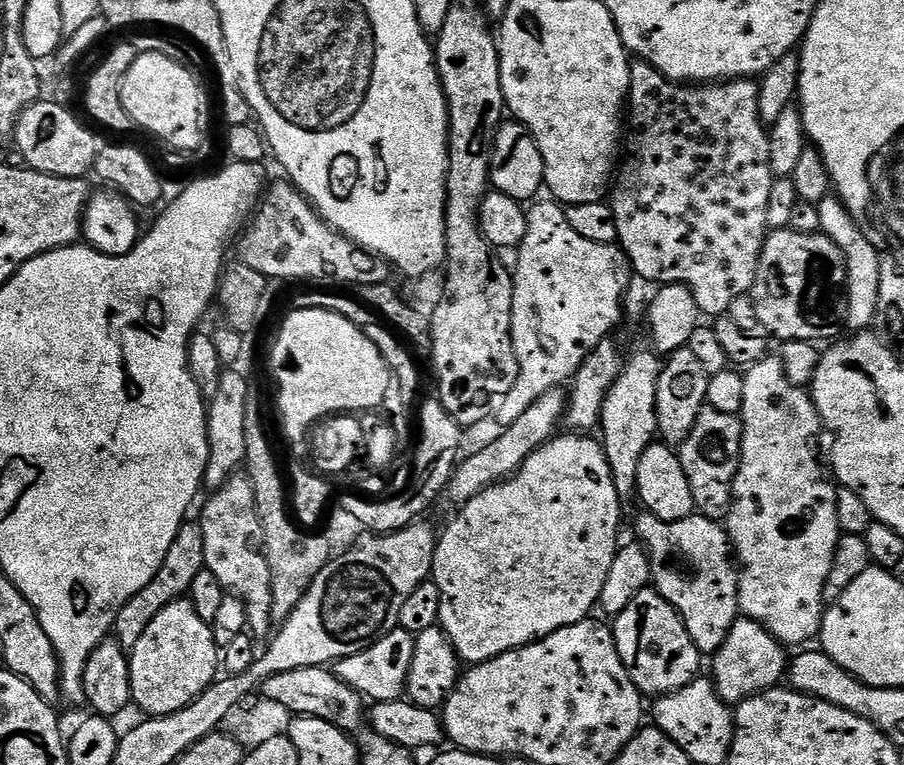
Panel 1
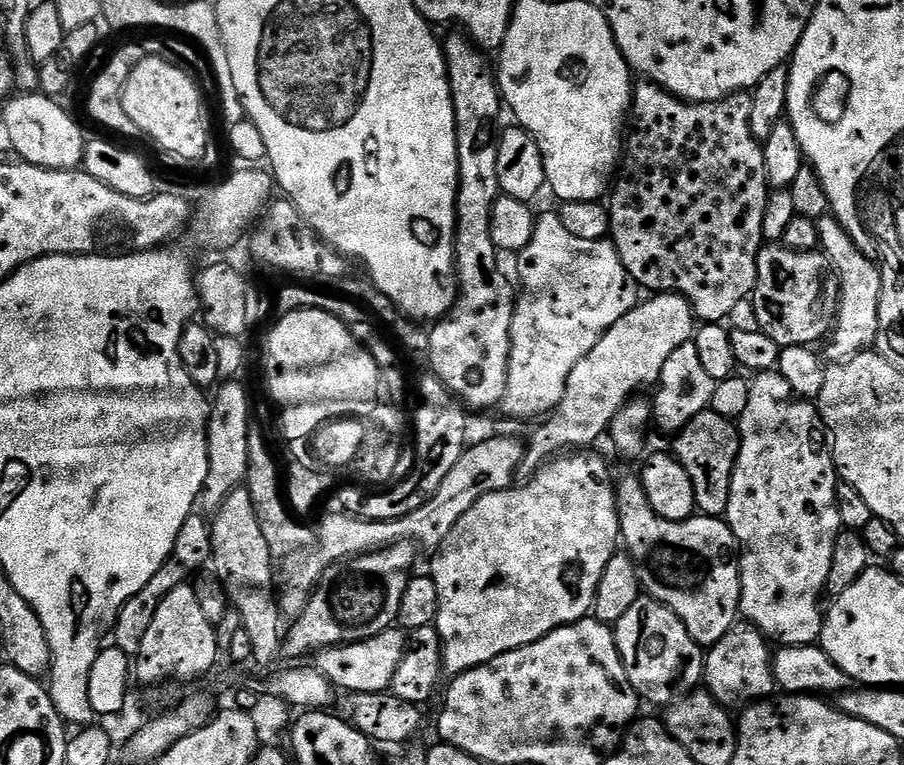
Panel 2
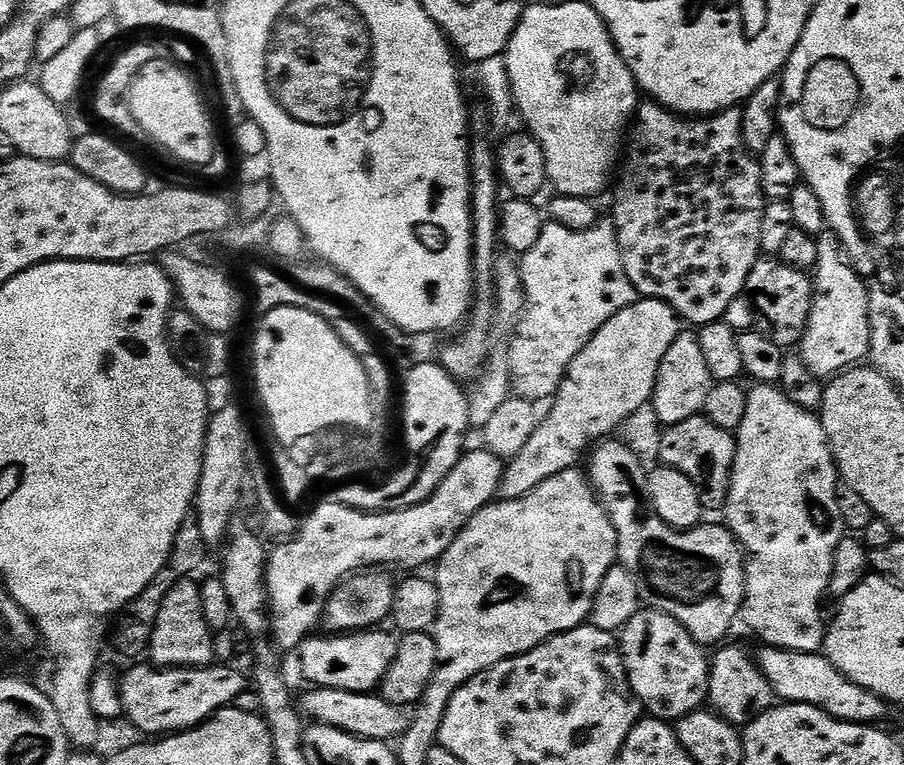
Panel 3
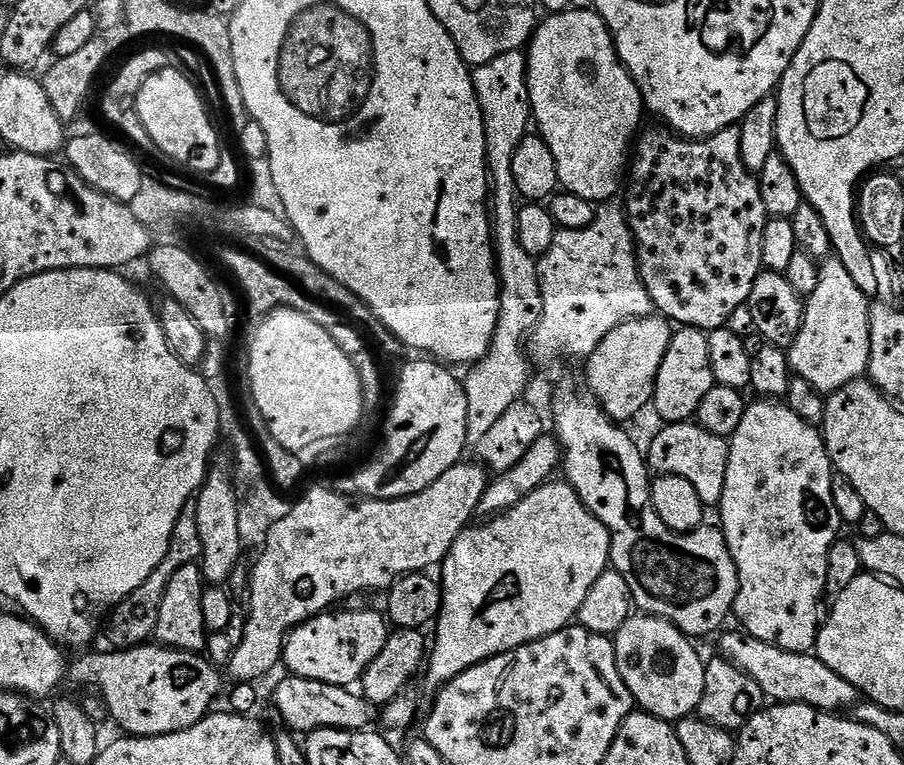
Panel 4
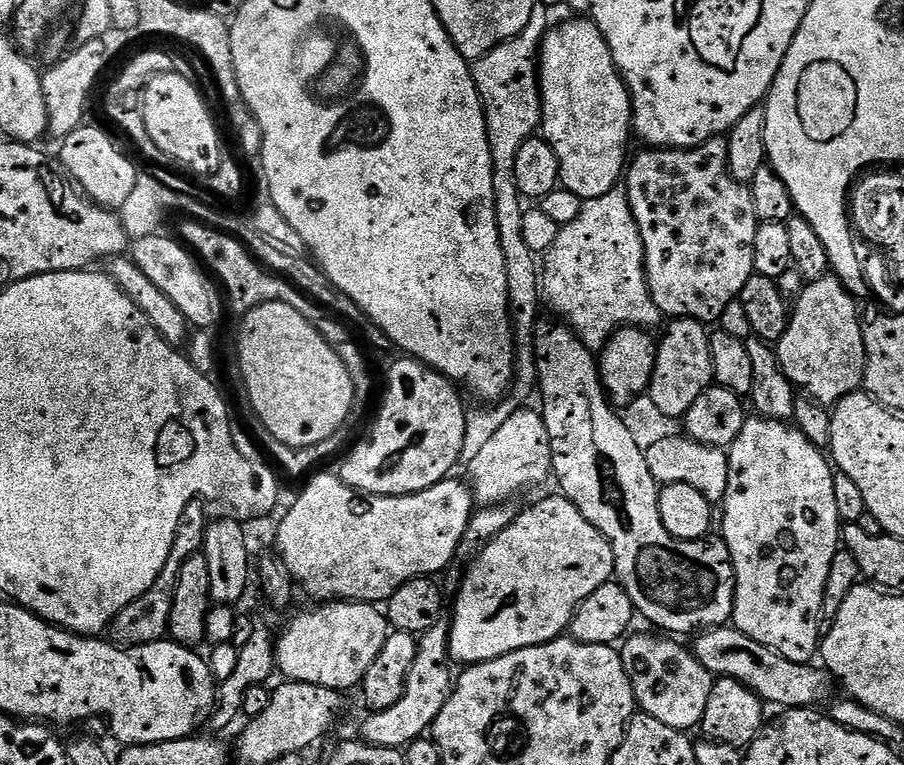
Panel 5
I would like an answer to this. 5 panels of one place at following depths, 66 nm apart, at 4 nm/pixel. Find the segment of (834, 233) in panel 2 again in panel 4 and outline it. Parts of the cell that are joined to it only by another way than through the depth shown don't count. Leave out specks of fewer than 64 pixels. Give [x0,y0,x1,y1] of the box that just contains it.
[787,258,870,394]

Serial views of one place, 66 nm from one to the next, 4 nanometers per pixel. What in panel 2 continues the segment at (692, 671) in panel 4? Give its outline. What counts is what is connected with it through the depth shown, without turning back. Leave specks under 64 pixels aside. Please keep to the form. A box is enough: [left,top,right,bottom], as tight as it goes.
[614,595,705,706]

